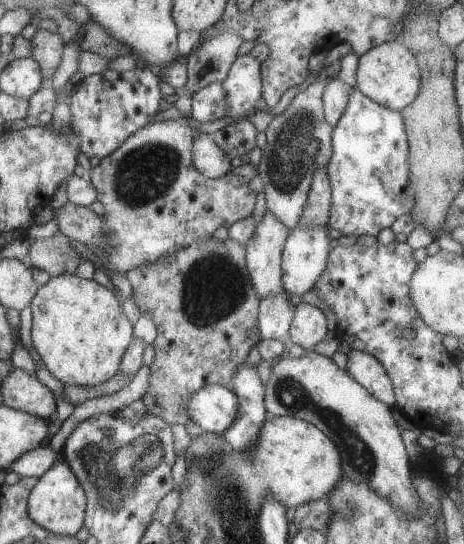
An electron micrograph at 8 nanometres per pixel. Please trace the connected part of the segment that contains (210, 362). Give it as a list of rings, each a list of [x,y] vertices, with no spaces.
[[[215,234],[126,272],[140,314],[150,315],[157,328],[157,337],[152,343],[156,354],[150,366],[151,380],[141,400],[148,414],[159,416],[170,425],[186,425],[190,421],[187,400],[197,390],[211,384],[232,389],[231,380],[237,368],[246,364],[251,348],[262,340],[257,328],[261,298],[249,278],[245,245],[230,238],[223,241]]]

